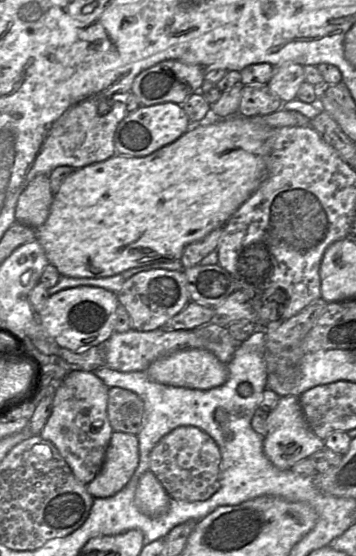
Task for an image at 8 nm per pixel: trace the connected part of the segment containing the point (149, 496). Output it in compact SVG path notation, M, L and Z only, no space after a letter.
M151 470L144 472L135 492L135 505L143 514L155 518L169 509L171 497Z

